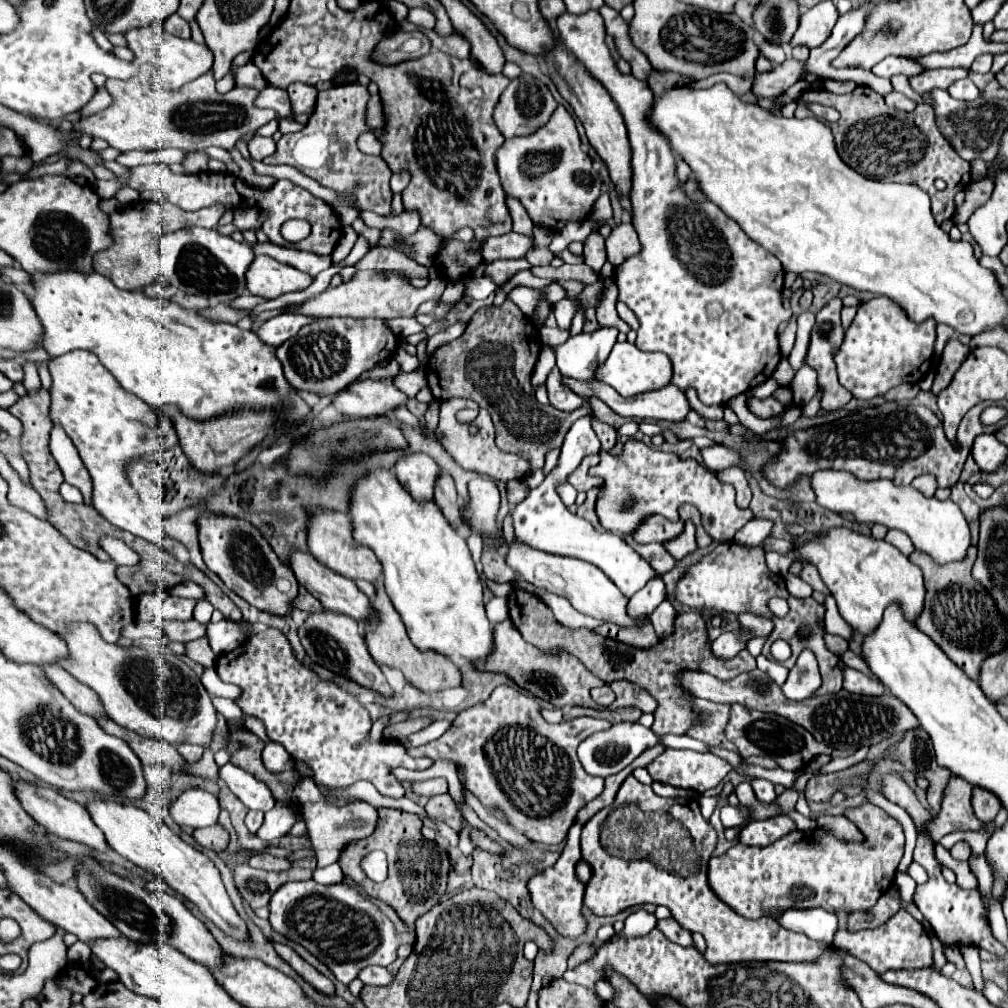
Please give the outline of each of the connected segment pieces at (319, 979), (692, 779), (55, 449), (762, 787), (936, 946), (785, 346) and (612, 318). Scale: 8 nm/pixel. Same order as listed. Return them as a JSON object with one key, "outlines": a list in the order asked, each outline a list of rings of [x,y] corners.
{"outlines":[[[[273,942],[273,946],[275,946],[277,954],[283,956],[283,960],[289,962],[291,968],[297,970],[297,972],[299,972],[307,982],[311,982],[319,992],[325,992],[325,994],[333,994],[333,992],[335,992],[333,982],[331,982],[327,976],[323,976],[319,970],[315,970],[311,964],[307,964],[293,948],[289,948],[289,946],[285,946],[285,944],[279,944],[279,942]]],[[[665,748],[651,764],[647,764],[647,772],[653,780],[675,788],[689,788],[699,794],[715,788],[729,770],[729,762],[719,756],[675,748]]],[[[53,426],[53,432],[51,432],[51,454],[61,468],[65,482],[77,486],[83,492],[85,502],[91,504],[91,490],[93,488],[91,488],[89,472],[83,466],[77,448],[71,444],[71,440],[65,436],[65,432],[61,432],[57,426]]],[[[755,780],[753,782],[753,790],[755,790],[755,798],[763,804],[769,804],[775,800],[775,790],[773,790],[773,784],[771,782],[765,782],[765,780]]],[[[935,935],[931,936],[933,936],[930,939],[933,947],[934,968],[939,970],[947,963],[947,958],[944,954],[944,950],[940,941],[934,937]]],[[[791,318],[789,321],[790,322],[785,331],[778,336],[780,354],[782,353],[783,356],[788,356],[790,354],[796,338],[796,334],[794,332],[794,321],[791,323]]],[[[609,278],[605,280],[605,286],[607,286],[607,290],[603,294],[601,304],[597,306],[597,320],[599,320],[601,326],[613,326],[619,332],[625,332],[627,334],[631,330],[631,326],[627,322],[623,322],[619,318],[617,310],[615,310],[615,304],[617,304],[617,286]]]]}

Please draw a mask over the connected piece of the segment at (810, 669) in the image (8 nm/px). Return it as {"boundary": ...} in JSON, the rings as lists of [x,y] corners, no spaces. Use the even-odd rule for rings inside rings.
{"boundary":[[[801,652],[797,658],[797,664],[789,670],[789,676],[785,684],[781,686],[781,692],[789,700],[805,700],[813,696],[813,692],[821,686],[821,676],[819,676],[819,666],[813,656],[813,652]]]}

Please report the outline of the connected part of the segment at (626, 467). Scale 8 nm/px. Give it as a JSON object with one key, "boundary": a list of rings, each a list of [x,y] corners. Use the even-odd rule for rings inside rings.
{"boundary":[[[629,438],[619,456],[601,452],[601,462],[589,474],[603,478],[595,512],[607,532],[633,534],[653,514],[679,520],[681,504],[693,504],[701,512],[703,528],[715,542],[731,542],[735,532],[753,520],[749,508],[741,510],[735,504],[733,486],[721,482],[705,464],[699,464],[695,458],[683,460],[673,452],[655,450],[641,440]]]}

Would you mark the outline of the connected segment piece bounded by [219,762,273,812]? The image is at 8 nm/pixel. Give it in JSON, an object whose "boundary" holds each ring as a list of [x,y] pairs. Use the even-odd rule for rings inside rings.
{"boundary":[[[231,762],[221,766],[219,770],[221,780],[229,786],[229,790],[249,808],[249,810],[269,810],[273,806],[273,798],[271,798],[271,790],[267,788],[265,782],[257,780],[253,774],[233,766]],[[269,794],[269,798],[267,798]],[[269,802],[269,806],[267,806]]]}

